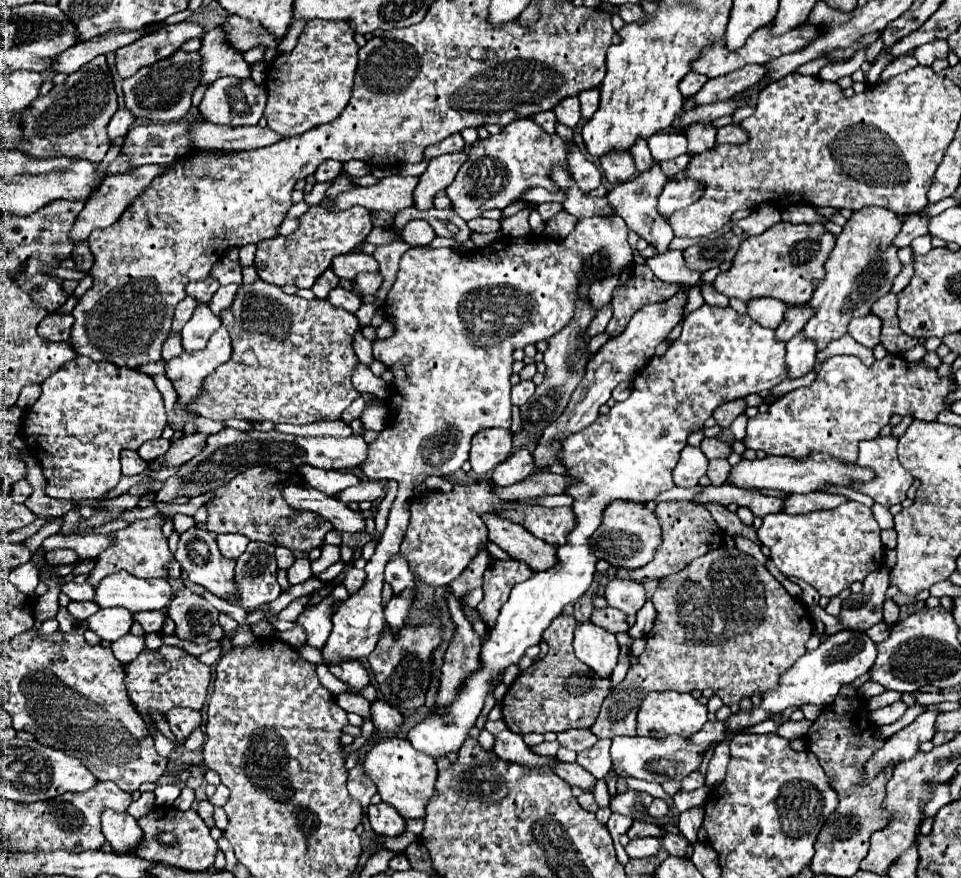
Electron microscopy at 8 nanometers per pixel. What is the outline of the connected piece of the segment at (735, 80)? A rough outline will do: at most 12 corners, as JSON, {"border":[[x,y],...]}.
{"border":[[748,65],[714,77],[690,97],[698,105],[726,101],[764,71]]}

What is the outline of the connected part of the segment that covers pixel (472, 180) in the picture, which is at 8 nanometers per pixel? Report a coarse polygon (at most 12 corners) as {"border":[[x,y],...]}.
{"border":[[530,117],[466,145],[446,195],[464,221],[520,201],[564,193],[574,139]]}

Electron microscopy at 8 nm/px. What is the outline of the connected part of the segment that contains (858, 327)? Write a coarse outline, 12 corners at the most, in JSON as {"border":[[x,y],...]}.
{"border":[[870,313],[852,319],[848,335],[874,349],[880,343],[880,319]]}

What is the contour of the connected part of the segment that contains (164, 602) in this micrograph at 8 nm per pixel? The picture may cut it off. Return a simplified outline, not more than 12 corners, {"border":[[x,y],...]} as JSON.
{"border":[[120,571],[100,581],[94,601],[138,613],[168,607],[168,579]]}

